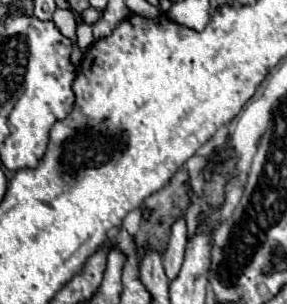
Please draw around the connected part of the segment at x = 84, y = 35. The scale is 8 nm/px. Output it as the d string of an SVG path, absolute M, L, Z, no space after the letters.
M77 22L77 42L79 42L79 46L81 46L81 50L85 52L91 44L93 44L93 34L91 34L91 26L89 24L85 24L85 22Z

